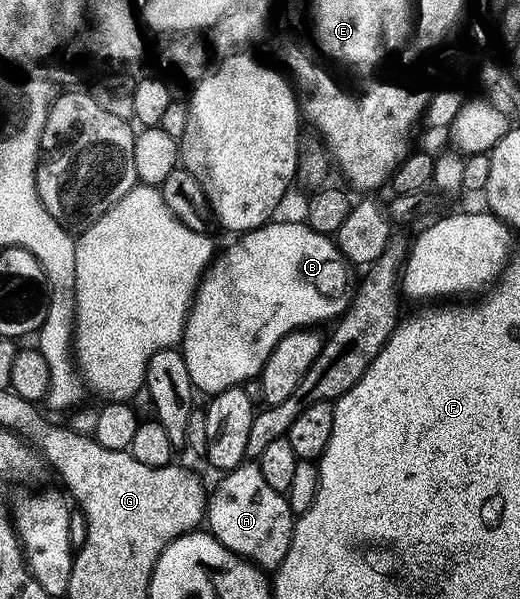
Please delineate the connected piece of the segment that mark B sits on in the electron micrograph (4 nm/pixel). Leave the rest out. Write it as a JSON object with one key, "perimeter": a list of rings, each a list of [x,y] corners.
{"perimeter":[[[269,221],[262,227],[255,227],[252,231],[243,232],[224,252],[217,254],[209,263],[207,271],[200,279],[200,284],[196,286],[196,294],[192,297],[192,305],[188,308],[188,320],[184,323],[184,337],[182,340],[182,354],[186,361],[186,369],[190,373],[190,381],[197,392],[205,391],[205,396],[211,397],[217,395],[219,391],[225,391],[231,387],[238,387],[247,384],[247,379],[255,380],[264,367],[266,357],[292,331],[301,329],[312,329],[316,323],[324,323],[327,319],[335,320],[344,314],[347,310],[350,300],[350,285],[348,289],[348,270],[349,264],[340,256],[340,250],[336,247],[335,242],[329,236],[318,233],[310,229],[307,222],[300,223],[276,223]]]}

